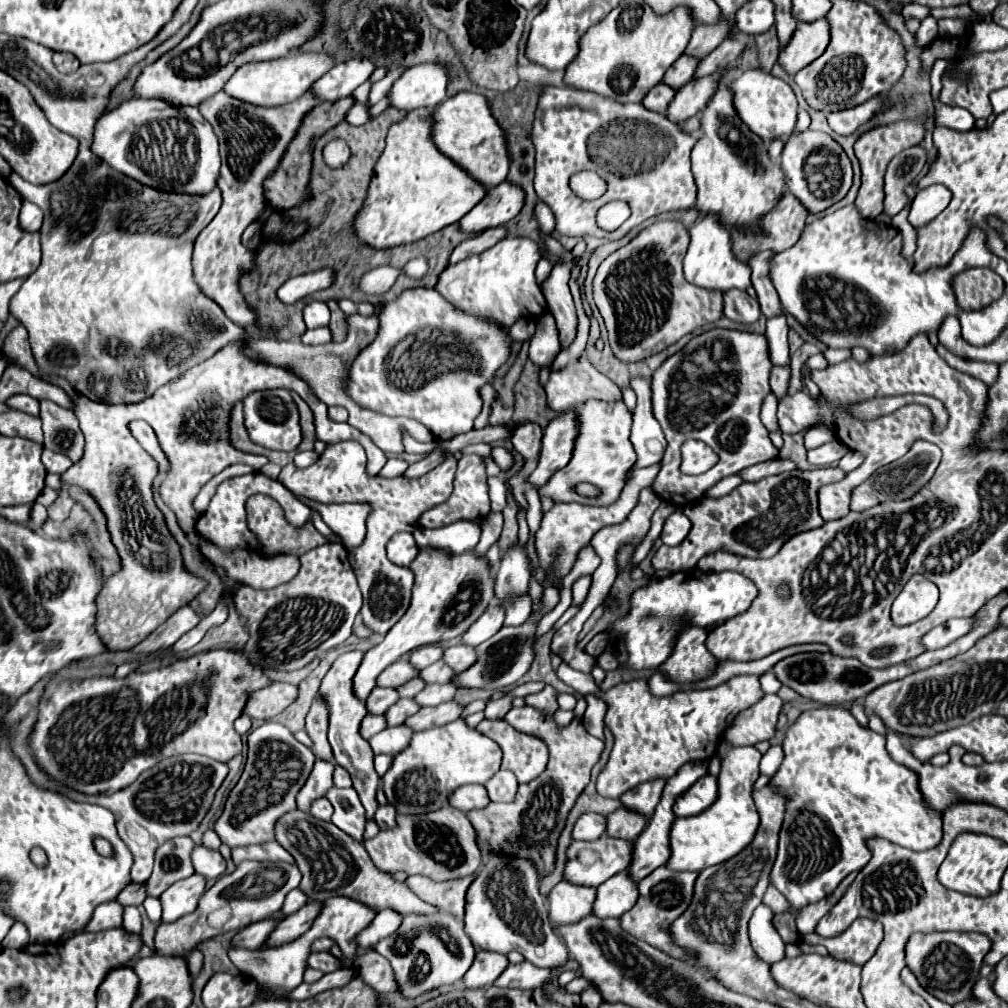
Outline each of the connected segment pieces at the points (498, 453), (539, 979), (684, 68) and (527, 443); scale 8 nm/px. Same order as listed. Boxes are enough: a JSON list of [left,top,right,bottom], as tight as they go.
[[492,446,514,472],[494,960,550,988],[664,54,700,90],[512,420,542,466]]

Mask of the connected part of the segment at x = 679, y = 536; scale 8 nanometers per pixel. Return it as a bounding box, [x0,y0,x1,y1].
[660,512,690,546]

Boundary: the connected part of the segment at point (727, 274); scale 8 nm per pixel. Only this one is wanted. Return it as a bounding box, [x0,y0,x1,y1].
[684,216,752,292]

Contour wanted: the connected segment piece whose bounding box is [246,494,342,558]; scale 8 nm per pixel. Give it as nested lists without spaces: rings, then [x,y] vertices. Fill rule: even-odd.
[[[254,494],[252,498],[248,498],[246,502],[246,512],[248,512],[248,522],[250,522],[250,530],[260,538],[260,542],[264,542],[264,550],[260,550],[262,558],[276,558],[276,556],[302,556],[304,552],[322,546],[324,542],[342,542],[336,534],[324,536],[320,534],[312,522],[306,522],[300,530],[288,526],[288,520],[284,518],[284,510],[280,510],[280,504],[264,494]]]

